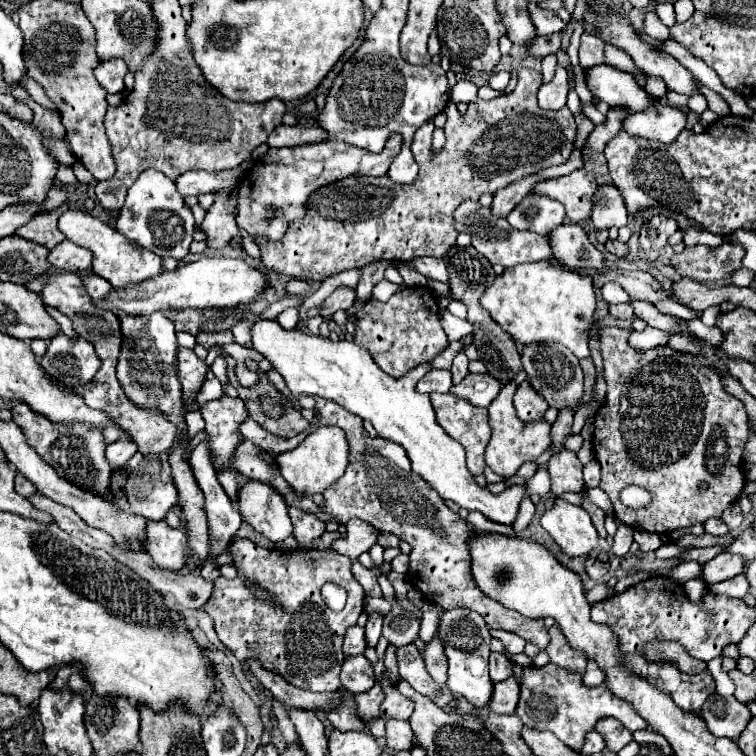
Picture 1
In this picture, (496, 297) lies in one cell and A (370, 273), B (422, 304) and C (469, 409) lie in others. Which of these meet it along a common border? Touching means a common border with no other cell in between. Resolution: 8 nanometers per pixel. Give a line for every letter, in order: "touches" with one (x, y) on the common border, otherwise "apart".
A: apart
B: apart
C: apart

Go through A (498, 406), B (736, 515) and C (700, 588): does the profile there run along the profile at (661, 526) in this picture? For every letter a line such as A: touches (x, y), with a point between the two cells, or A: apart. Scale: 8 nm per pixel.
A: apart
B: touches (727, 507)
C: apart

